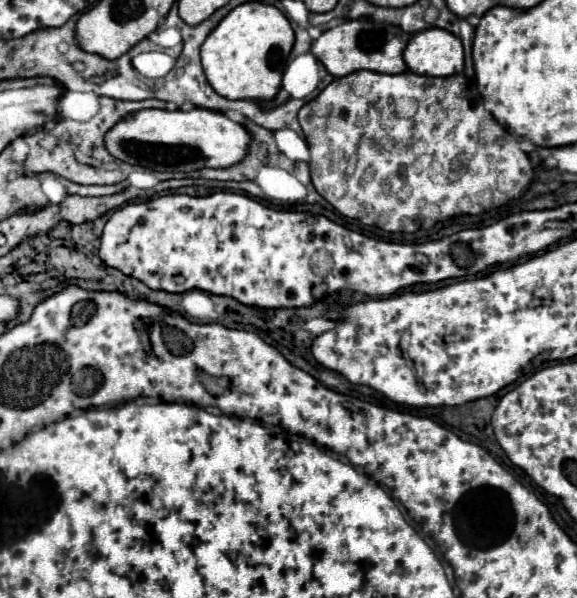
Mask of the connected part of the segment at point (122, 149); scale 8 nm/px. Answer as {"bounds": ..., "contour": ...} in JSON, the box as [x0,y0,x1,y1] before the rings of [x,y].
{"bounds":[104,108,250,172],"contour":[[[194,108],[190,112],[138,110],[138,112],[132,112],[130,116],[122,118],[120,122],[116,122],[104,136],[106,150],[116,160],[122,160],[122,162],[128,162],[134,166],[138,164],[142,168],[158,170],[158,172],[172,172],[172,170],[190,172],[190,170],[198,170],[198,168],[228,168],[246,156],[248,142],[250,142],[250,136],[242,124],[232,122],[222,112],[214,112],[214,110],[206,110],[206,108]]]}

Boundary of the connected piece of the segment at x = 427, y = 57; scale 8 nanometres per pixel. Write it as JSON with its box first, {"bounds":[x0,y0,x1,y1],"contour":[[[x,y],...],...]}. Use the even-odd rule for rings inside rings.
{"bounds":[404,28,464,76],"contour":[[[428,28],[412,36],[404,50],[408,68],[424,76],[452,76],[464,68],[462,42],[448,30]]]}

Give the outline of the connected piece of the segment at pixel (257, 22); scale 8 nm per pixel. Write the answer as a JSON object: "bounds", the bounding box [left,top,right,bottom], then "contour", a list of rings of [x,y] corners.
{"bounds":[202,2,294,100],"contour":[[[244,2],[226,14],[202,44],[202,68],[210,86],[228,100],[272,100],[294,46],[288,18],[272,4]]]}

